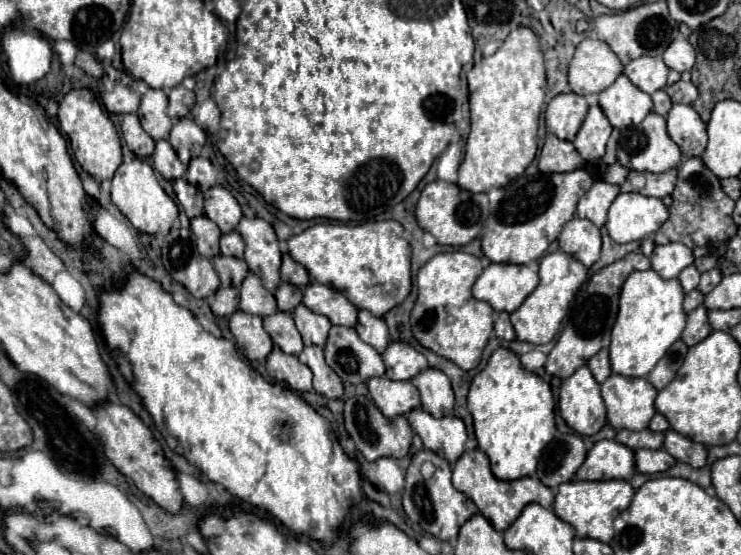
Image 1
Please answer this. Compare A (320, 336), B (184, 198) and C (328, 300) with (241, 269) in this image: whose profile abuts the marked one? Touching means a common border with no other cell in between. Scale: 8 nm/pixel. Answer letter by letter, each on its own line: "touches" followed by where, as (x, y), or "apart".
A: apart
B: apart
C: apart

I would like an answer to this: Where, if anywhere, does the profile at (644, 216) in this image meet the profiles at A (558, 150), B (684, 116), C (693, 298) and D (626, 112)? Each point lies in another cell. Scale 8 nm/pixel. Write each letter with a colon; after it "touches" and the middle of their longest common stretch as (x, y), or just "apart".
A: apart
B: apart
C: apart
D: apart

